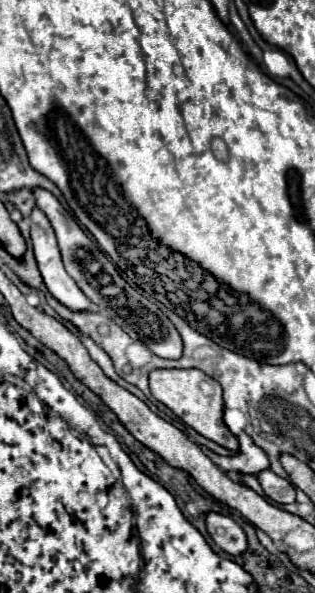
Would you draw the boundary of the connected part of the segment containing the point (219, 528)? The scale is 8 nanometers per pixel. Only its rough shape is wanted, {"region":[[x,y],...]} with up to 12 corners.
{"region":[[227,515],[205,517],[213,541],[231,555],[247,549],[245,531]]}

